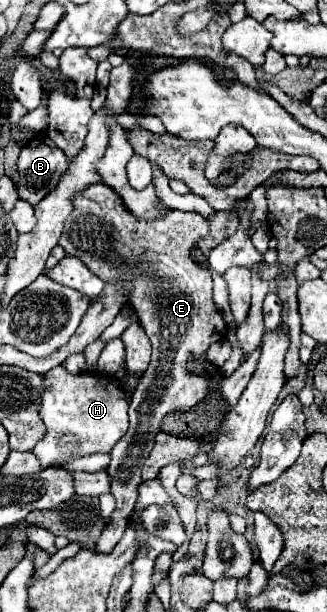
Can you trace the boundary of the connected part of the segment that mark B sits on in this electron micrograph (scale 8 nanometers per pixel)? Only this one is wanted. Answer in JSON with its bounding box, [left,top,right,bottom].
[18,135,66,205]

